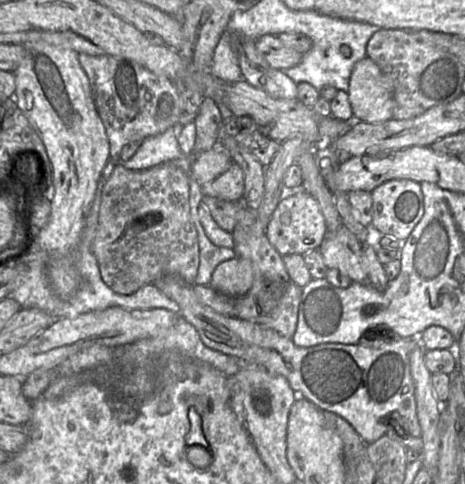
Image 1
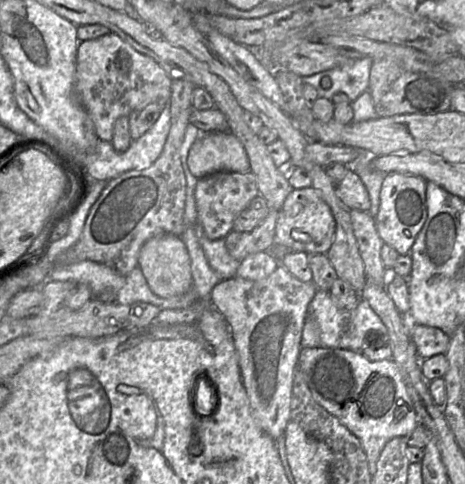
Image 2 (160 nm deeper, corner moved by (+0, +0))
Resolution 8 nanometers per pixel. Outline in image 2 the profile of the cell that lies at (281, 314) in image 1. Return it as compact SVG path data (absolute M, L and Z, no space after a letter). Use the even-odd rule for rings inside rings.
M279 265L263 280L238 277L222 280L208 298L231 328L253 418L274 440L284 434L290 421L294 370L298 366L302 331L308 305L317 291L312 281L302 282Z

